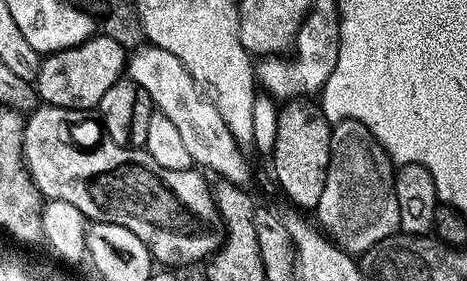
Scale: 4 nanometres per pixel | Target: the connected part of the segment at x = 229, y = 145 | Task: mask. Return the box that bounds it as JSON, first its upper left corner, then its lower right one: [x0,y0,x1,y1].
[126,45,248,184]

